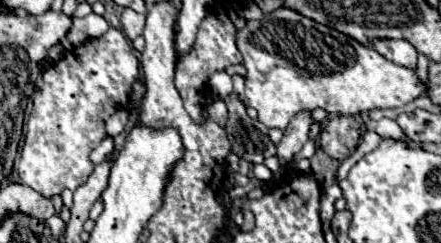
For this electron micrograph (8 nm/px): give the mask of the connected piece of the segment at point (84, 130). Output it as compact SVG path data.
M110 27L102 37L90 39L84 45L64 53L62 59L58 59L52 67L48 67L44 71L44 87L40 89L42 97L32 99L32 113L28 119L28 131L18 165L22 183L32 187L46 199L60 195L64 189L76 191L80 185L84 185L94 171L90 153L106 137L106 119L116 109L130 107L130 91L132 91L132 83L138 79L138 73L140 73L140 63L136 59L132 41L120 29L114 27Z

